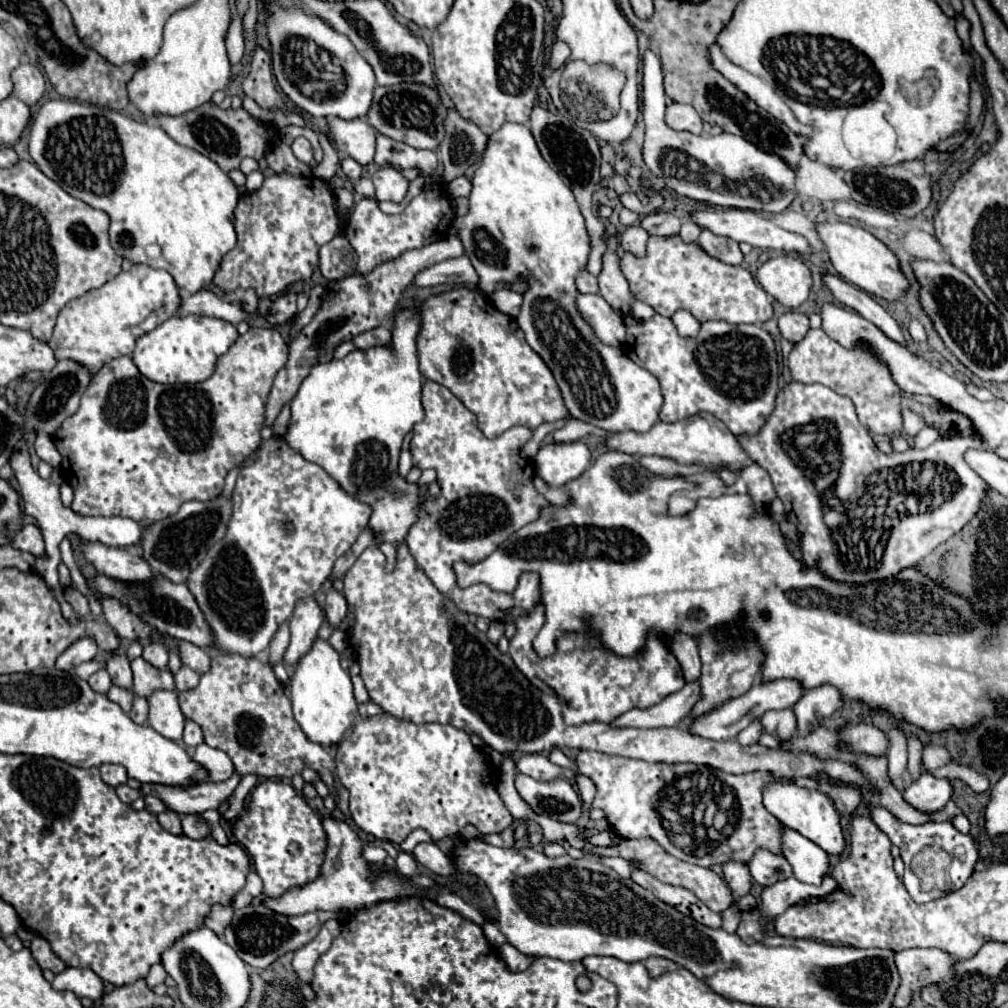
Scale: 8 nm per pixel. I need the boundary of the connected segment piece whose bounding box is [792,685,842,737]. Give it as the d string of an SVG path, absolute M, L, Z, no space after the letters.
M822 685L806 691L792 707L798 721L798 735L808 735L822 719L830 717L842 705L840 691L832 685Z

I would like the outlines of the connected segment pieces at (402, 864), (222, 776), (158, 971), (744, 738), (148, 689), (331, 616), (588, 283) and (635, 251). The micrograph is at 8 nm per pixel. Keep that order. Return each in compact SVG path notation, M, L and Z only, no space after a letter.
M400 853L398 855L398 859L396 859L396 869L402 873L402 875L406 875L406 877L412 877L414 873L416 873L416 869L418 869L418 865L416 865L416 861L414 861L414 857L410 855L410 853Z
M202 743L202 745L196 747L192 759L208 769L212 781L226 781L234 773L232 759L224 751L214 749L214 747L208 747L206 743Z
M152 965L150 973L148 973L148 977L146 977L146 985L152 989L152 987L164 983L166 977L168 977L168 973L166 973L166 969L164 969L162 965Z
M756 719L756 721L752 721L744 731L738 733L736 741L738 741L740 745L744 745L744 747L748 747L748 745L756 745L758 739L760 739L760 733L762 733L762 725L760 725L760 721Z
M142 657L134 659L132 663L134 671L134 693L140 697L150 697L154 691L176 691L174 675L170 671L160 671L152 665L148 665Z
M328 589L326 593L324 617L332 627L338 627L346 619L346 599L336 589Z
M588 271L580 273L580 277L576 279L576 287L578 287L580 293L598 293L600 291L598 289L598 279Z
M632 225L632 227L626 227L626 231L622 233L622 249L626 253L632 253L636 257L644 257L646 255L646 243L648 243L648 233L640 227L640 225Z

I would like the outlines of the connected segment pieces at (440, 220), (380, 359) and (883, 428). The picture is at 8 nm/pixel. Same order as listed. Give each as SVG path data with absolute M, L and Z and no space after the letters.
M426 189L418 197L414 197L400 215L382 213L376 199L362 199L352 209L352 215L348 215L344 235L358 253L358 273L370 273L376 265L390 261L392 257L398 257L408 249L418 249L432 241L444 239L454 217L456 215L450 197L434 189Z
M406 309L396 317L392 349L352 351L344 359L316 365L290 401L290 419L284 435L284 441L306 461L320 465L348 495L372 507L368 529L376 535L380 551L386 553L388 571L394 571L398 547L418 521L422 505L440 495L438 481L430 483L422 493L418 483L408 483L398 473L404 435L424 417L420 403L422 375L416 357L418 331L420 317L416 309Z
M810 329L808 335L804 337L804 341L794 345L794 349L790 353L790 373L792 373L794 381L822 383L822 385L830 387L832 391L836 391L838 395L850 397L856 405L858 419L874 435L888 435L888 437L898 435L902 431L902 417L900 417L902 407L910 407L912 411L920 413L926 419L926 423L934 425L944 435L946 435L946 429L948 431L952 429L954 435L956 433L958 435L974 433L972 421L958 411L948 411L942 405L920 405L912 399L900 397L898 395L900 387L892 381L888 367L884 363L880 363L866 345L860 345L856 349L844 349L838 341L830 339L822 329Z

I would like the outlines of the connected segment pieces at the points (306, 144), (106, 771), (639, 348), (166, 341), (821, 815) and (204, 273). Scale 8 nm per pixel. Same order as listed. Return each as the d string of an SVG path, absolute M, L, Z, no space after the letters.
M296 137L292 143L292 151L302 163L310 163L314 159L314 149L306 137Z
M114 763L100 765L100 773L102 773L102 781L108 783L110 787L118 787L118 785L126 783L126 779L128 779L126 769L122 765L114 765Z
M654 315L648 321L632 321L630 333L634 337L636 363L648 369L660 383L664 405L660 409L660 421L680 421L684 417L696 415L698 411L708 411L722 419L722 423L734 433L758 433L764 425L768 413L772 411L778 393L778 363L774 339L760 325L730 325L724 321L706 321L696 337L680 337L674 323L668 317Z
M174 315L156 329L138 337L132 355L138 371L154 383L200 383L212 375L216 359L238 339L232 323L200 315Z
M772 783L772 785L768 785L768 789L764 789L764 807L786 827L790 827L790 829L798 831L800 835L804 835L806 839L814 841L828 855L840 855L846 849L840 815L824 793L820 793L816 789L802 789L796 785L786 785L786 783Z
M52 99L40 107L30 125L28 151L40 171L52 177L68 195L108 213L110 245L118 257L168 271L176 285L188 293L198 293L212 283L222 257L236 247L234 211L240 197L236 185L214 161L178 145L152 121L134 121L112 109Z

